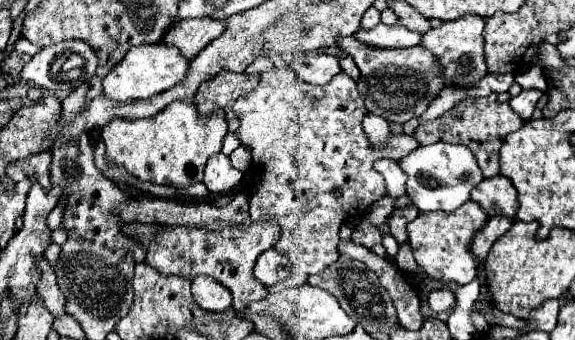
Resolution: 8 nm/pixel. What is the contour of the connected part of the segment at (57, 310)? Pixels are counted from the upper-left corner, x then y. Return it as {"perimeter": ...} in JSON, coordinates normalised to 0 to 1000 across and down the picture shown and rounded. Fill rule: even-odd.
{"perimeter":[[[68,762],[64,779],[68,779],[71,803],[75,803],[75,809],[71,809],[71,826],[64,832],[64,862],[75,874],[78,903],[82,903],[96,932],[113,926],[113,874],[110,874],[110,862],[103,856],[96,791],[82,774],[82,762]]]}

